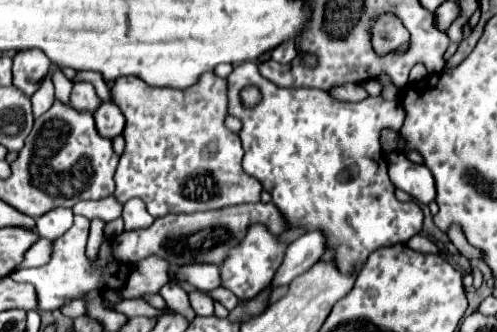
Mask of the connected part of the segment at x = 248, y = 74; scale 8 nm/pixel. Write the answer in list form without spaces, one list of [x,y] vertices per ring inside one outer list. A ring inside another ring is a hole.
[[[249,61],[249,63],[241,63],[233,69],[233,73],[227,77],[227,83],[229,83],[229,91],[227,91],[227,97],[229,97],[229,115],[241,119],[243,123],[243,129],[239,133],[241,141],[243,141],[243,149],[245,149],[245,157],[243,157],[243,169],[255,177],[265,191],[271,193],[273,197],[273,203],[275,207],[281,211],[281,215],[285,215],[285,219],[289,219],[289,227],[291,229],[299,229],[303,227],[305,231],[325,231],[325,247],[333,251],[333,261],[337,265],[337,269],[345,275],[351,275],[351,273],[357,273],[361,271],[361,267],[367,263],[367,257],[379,249],[379,247],[389,247],[389,245],[397,245],[397,243],[407,243],[413,235],[417,235],[421,229],[423,229],[423,211],[421,207],[413,201],[413,203],[401,203],[397,197],[395,197],[395,189],[393,189],[393,183],[389,181],[387,177],[387,163],[385,163],[385,157],[383,157],[383,151],[381,151],[381,145],[379,145],[379,133],[381,129],[385,127],[391,127],[395,131],[399,131],[403,119],[405,119],[405,113],[403,109],[399,107],[401,103],[399,101],[385,101],[381,97],[369,97],[369,99],[363,99],[359,103],[343,103],[343,101],[337,101],[333,97],[329,97],[325,91],[321,89],[309,89],[309,87],[301,87],[301,89],[283,89],[283,87],[277,87],[275,83],[271,83],[269,79],[261,77],[259,69],[257,69],[257,63],[255,61]],[[245,85],[257,85],[261,91],[263,91],[263,101],[253,107],[253,109],[245,109],[239,101],[239,91],[245,87]]]

